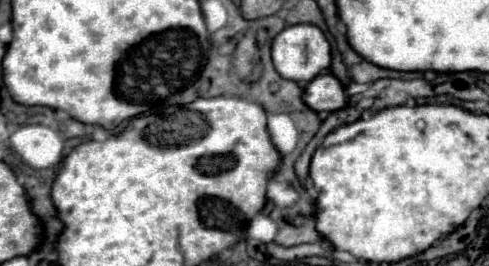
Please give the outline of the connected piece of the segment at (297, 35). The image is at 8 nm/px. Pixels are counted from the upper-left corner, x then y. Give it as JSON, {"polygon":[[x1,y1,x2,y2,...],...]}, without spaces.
{"polygon":[[290,25,272,39,272,63,280,77,308,83,330,67,330,45,316,25]]}

